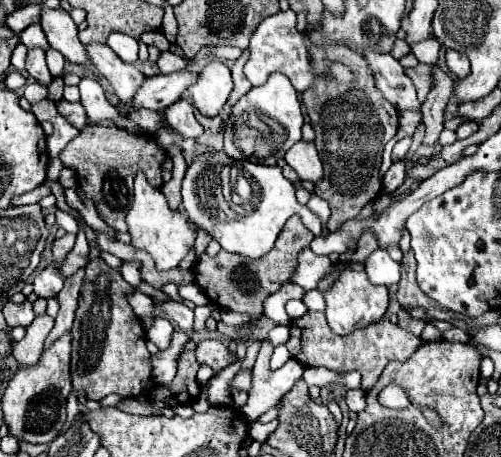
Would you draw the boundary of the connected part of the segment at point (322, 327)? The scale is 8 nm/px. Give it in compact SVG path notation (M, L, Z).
M307 312L297 320L291 320L289 324L291 330L291 338L287 340L287 350L289 354L301 362L303 366L325 366L331 370L359 370L363 374L363 390L369 392L383 368L393 362L393 360L407 360L421 344L423 340L419 336L413 336L411 332L403 330L399 324L393 324L387 318L381 318L361 330L355 330L347 336L337 336L329 330L327 322L325 322L325 314L323 312Z

